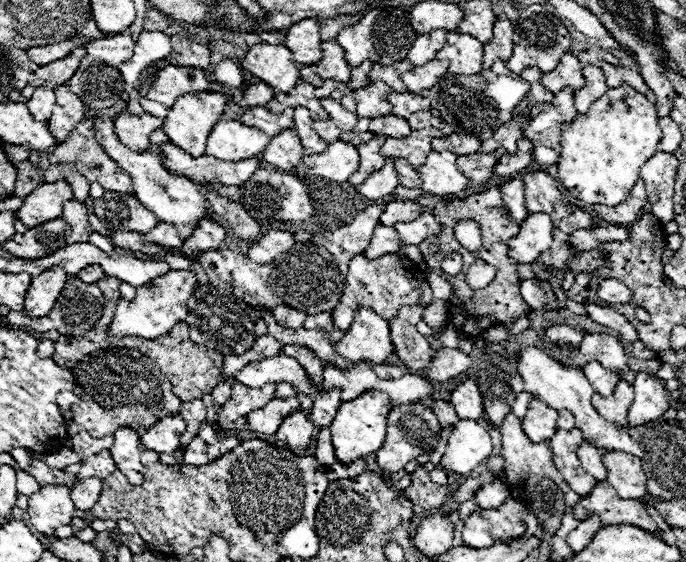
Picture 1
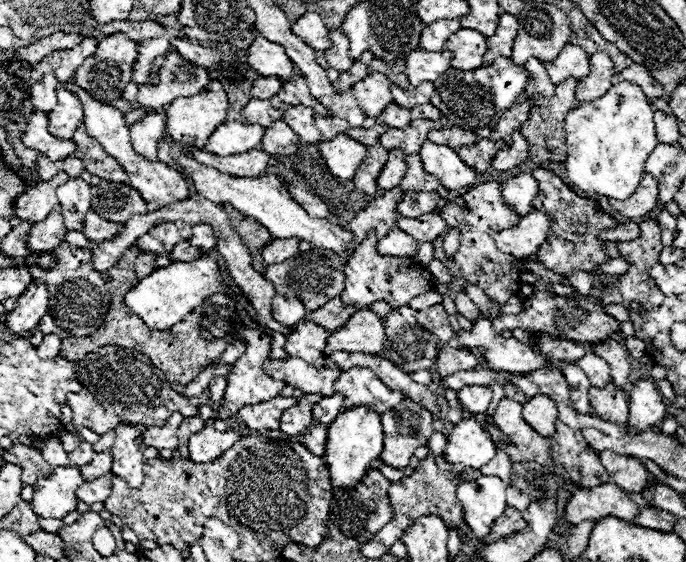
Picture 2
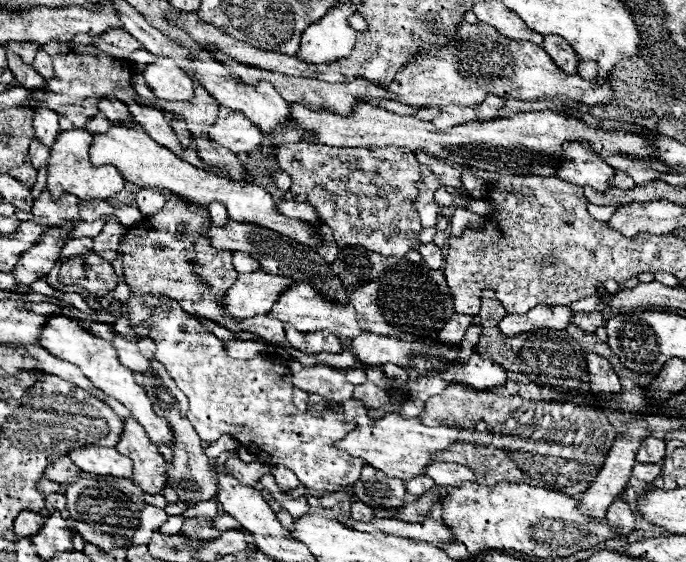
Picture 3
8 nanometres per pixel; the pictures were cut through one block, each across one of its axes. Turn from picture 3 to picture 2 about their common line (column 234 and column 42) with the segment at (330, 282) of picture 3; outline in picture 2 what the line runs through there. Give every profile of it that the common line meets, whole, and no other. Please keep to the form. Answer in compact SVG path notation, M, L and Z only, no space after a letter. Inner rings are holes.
M56 210L44 222L40 222L40 226L32 226L26 240L26 248L32 252L52 252L64 242L64 236L64 220L62 214Z

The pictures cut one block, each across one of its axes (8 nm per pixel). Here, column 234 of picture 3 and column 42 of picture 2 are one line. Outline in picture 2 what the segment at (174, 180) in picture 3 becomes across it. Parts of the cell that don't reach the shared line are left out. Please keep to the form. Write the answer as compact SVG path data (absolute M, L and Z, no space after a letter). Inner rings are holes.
M60 172L56 178L40 182L36 188L28 188L24 194L20 194L20 198L16 198L14 214L20 220L32 222L32 224L42 222L52 210L56 210L58 206L56 190L64 182L68 182L68 174Z

